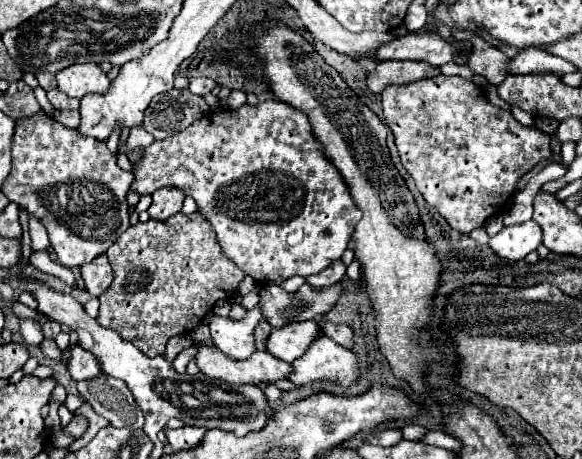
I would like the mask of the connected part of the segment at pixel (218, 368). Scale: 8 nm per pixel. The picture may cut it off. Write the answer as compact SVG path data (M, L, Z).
M195 342L193 346L197 350L195 362L199 370L211 378L227 380L229 384L275 382L279 378L287 378L287 372L291 372L291 364L277 360L269 352L257 350L247 360L233 360L219 348L205 342Z

